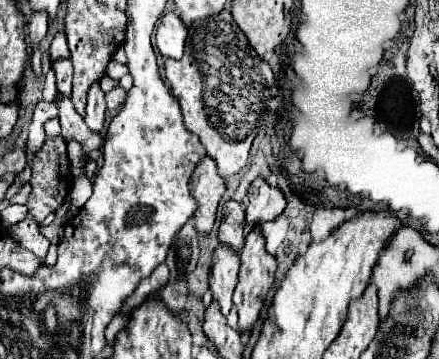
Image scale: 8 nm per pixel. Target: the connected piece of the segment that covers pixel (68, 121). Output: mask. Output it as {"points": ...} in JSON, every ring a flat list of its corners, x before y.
{"points":[[57,94,55,104,59,108,59,122,61,122,61,134,65,140,76,140,83,146,84,164,90,152,102,148,105,138,95,132,91,132,85,122,73,108,71,100,63,94]]}

